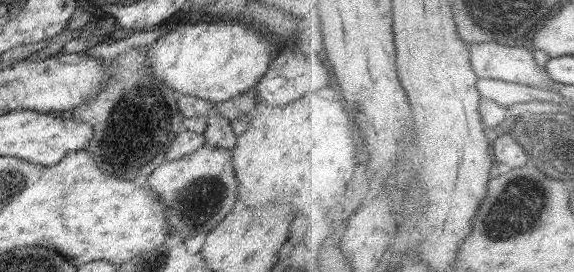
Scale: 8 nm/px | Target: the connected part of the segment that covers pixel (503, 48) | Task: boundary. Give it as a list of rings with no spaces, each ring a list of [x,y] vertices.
[[[470,43],[472,61],[481,78],[503,79],[511,83],[549,89],[552,75],[538,65],[534,50],[526,43],[516,46],[494,43]]]

